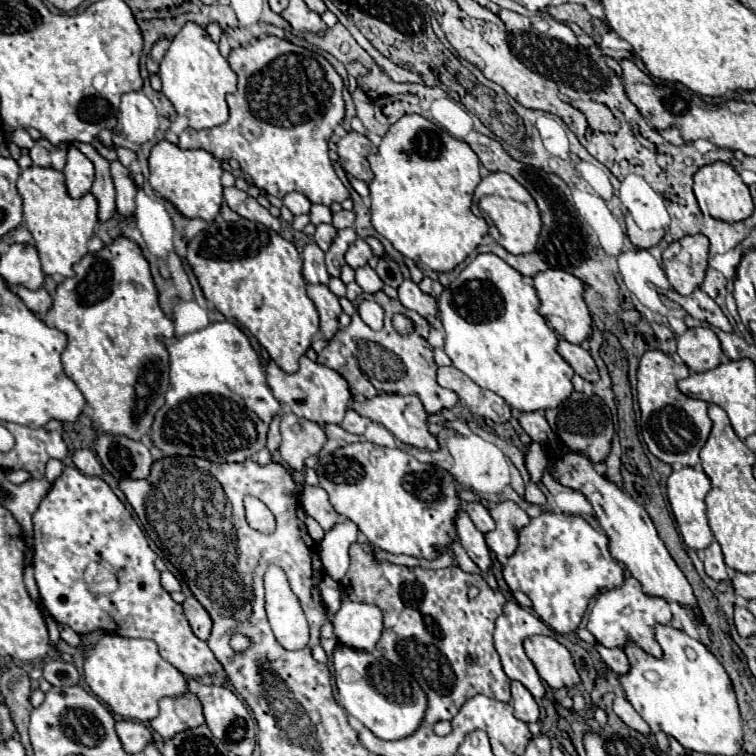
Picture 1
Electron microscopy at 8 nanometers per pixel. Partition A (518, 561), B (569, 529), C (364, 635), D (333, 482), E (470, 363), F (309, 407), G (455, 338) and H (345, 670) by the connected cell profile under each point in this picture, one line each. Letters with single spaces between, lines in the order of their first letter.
A B
C
D
E G
F
H

